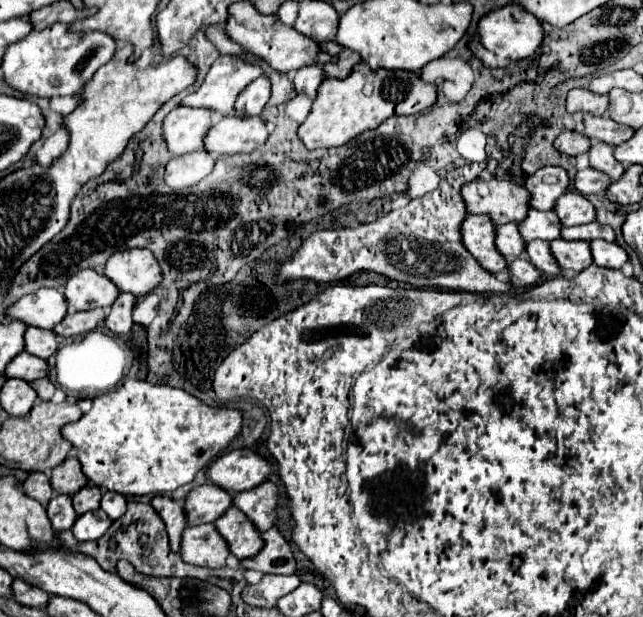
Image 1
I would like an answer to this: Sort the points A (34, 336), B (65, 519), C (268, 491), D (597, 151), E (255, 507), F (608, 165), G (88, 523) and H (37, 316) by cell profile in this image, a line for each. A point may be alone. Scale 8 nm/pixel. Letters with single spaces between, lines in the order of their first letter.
A
B
C E
D F
G
H

